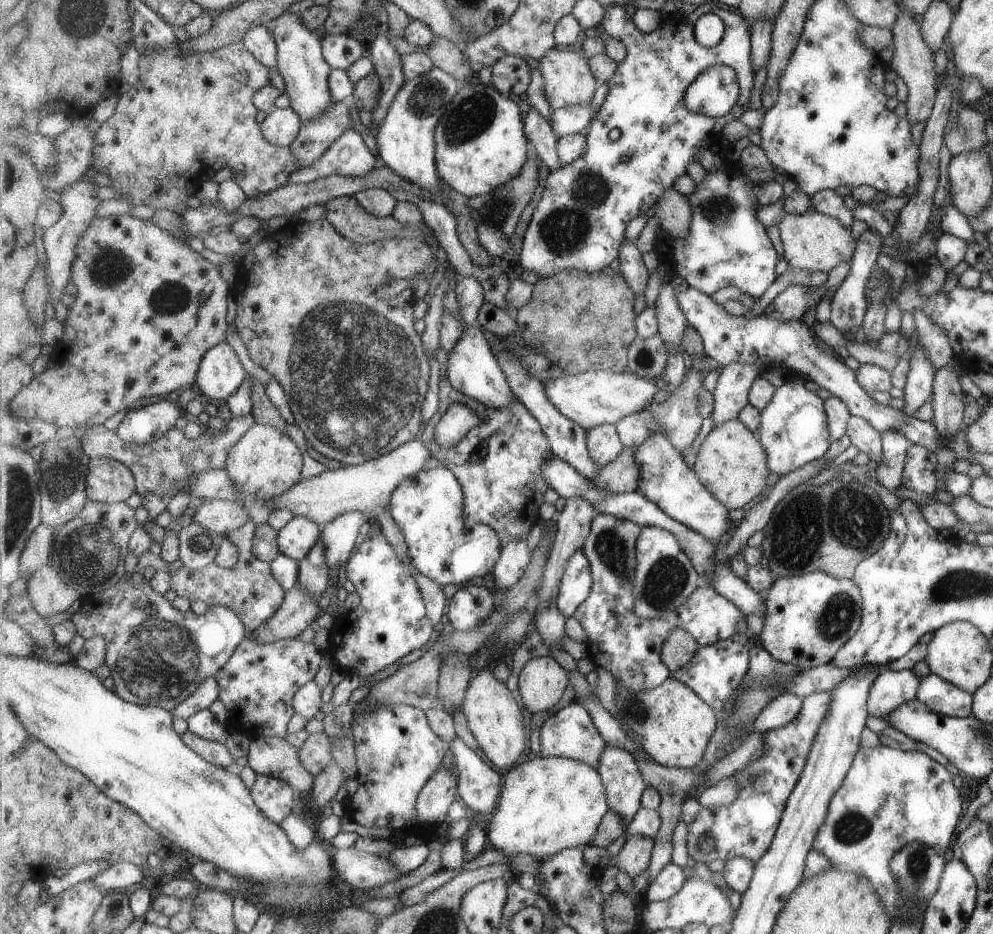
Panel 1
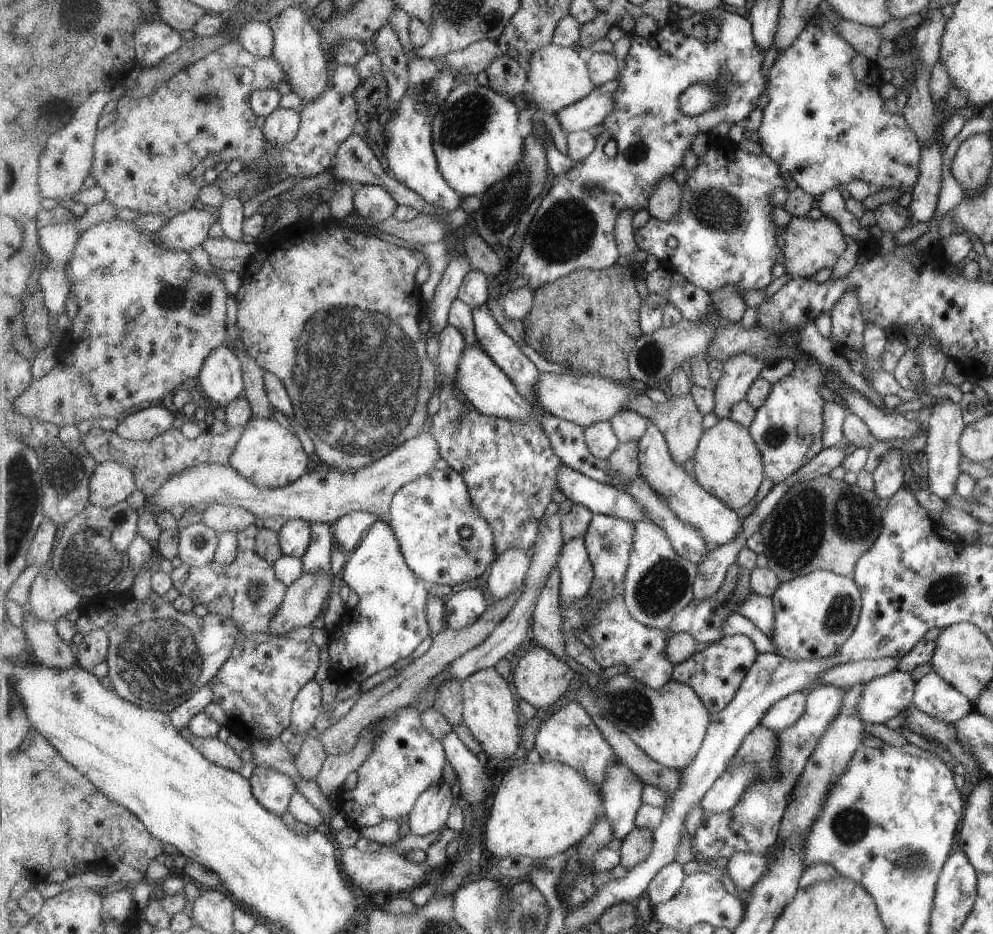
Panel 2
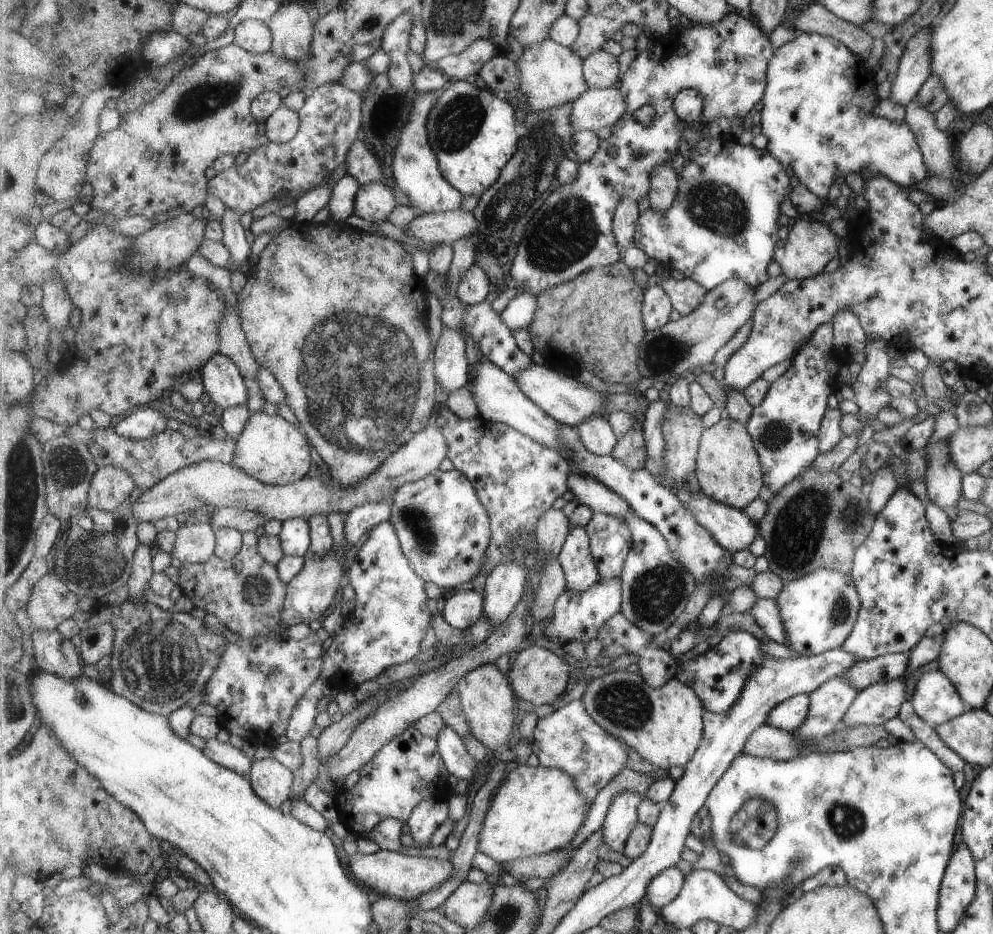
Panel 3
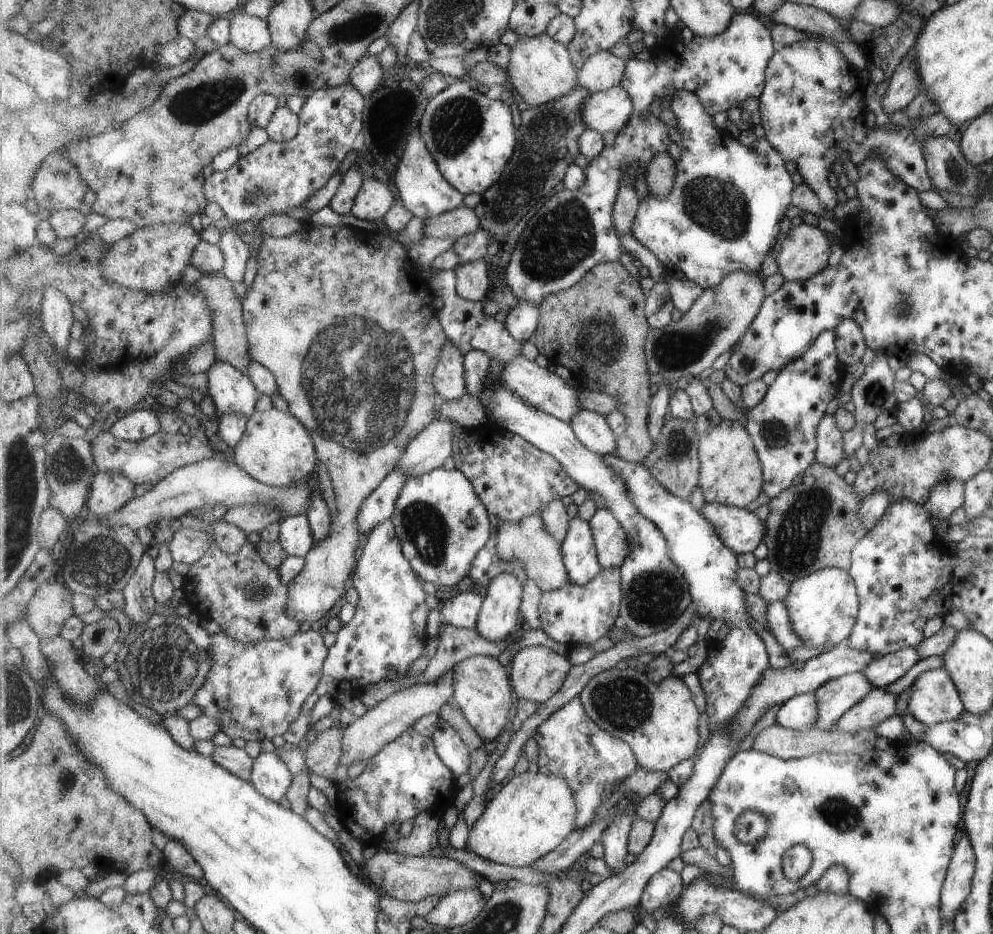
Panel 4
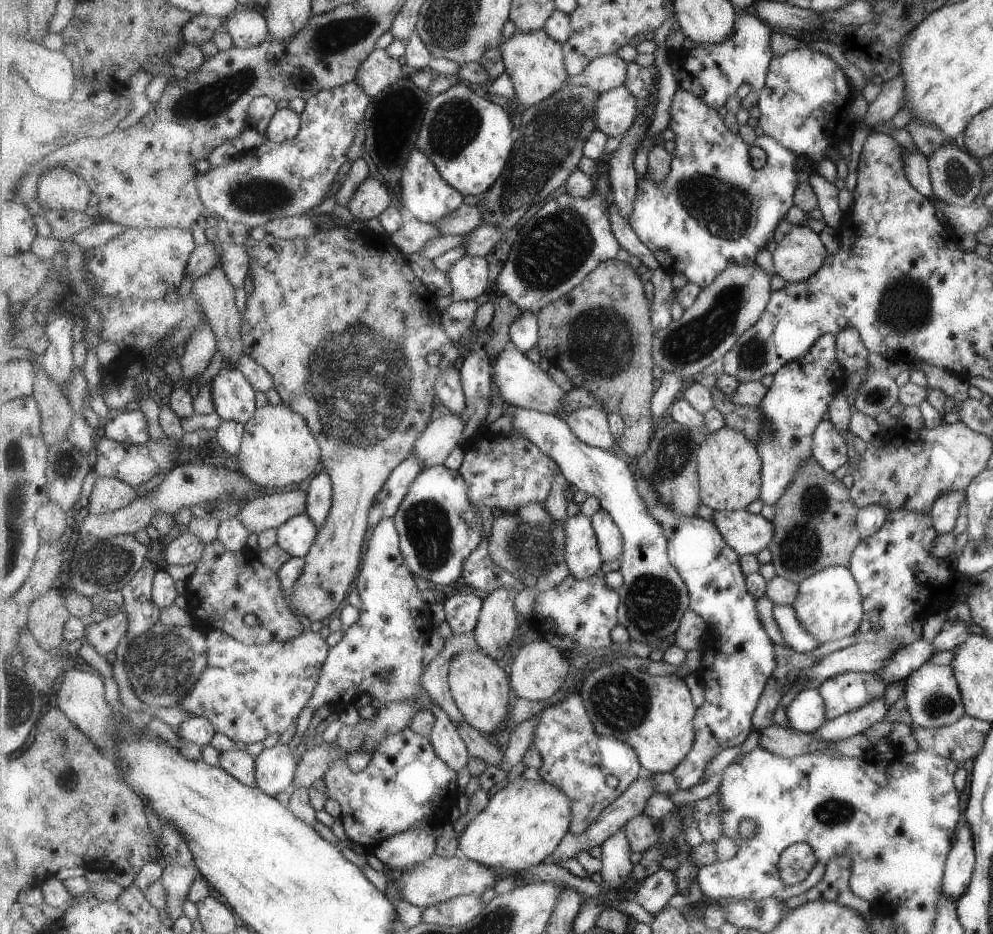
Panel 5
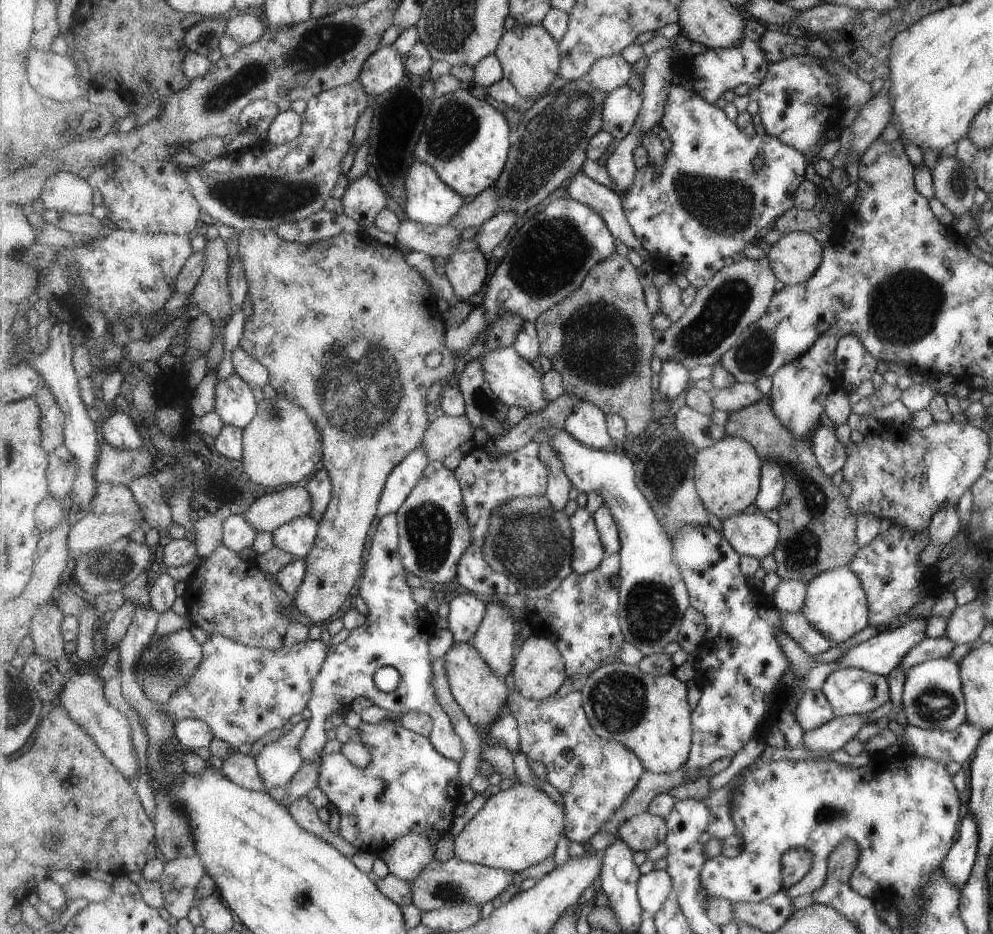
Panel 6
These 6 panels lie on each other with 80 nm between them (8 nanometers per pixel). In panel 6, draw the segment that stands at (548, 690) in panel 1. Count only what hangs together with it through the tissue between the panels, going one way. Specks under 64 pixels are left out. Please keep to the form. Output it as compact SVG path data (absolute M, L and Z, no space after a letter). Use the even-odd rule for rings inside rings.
M533 634L522 643L511 672L513 688L516 688L524 697L539 701L552 697L563 686L567 676L566 660L556 643L551 642L548 638Z

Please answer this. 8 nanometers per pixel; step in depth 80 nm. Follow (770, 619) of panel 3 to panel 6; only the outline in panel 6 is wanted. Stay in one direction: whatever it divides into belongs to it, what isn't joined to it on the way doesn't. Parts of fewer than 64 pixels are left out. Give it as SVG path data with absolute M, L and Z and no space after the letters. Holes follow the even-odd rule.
M781 611L782 628L789 633L800 645L801 650L815 656L827 650L830 640L827 640L807 619L801 611Z

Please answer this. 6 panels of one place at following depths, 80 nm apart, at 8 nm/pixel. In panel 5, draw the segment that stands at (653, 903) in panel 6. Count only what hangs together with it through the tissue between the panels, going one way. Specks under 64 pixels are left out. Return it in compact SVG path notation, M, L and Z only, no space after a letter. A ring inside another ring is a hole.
M661 868L641 883L635 901L653 915L662 912L670 904L669 900L679 892L677 875Z

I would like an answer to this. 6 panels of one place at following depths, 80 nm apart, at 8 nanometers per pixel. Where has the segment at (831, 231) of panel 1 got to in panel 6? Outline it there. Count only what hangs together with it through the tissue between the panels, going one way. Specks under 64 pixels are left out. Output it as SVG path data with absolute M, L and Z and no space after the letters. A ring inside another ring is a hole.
M805 231L783 235L768 248L767 256L778 280L785 286L805 282L816 272L822 261L817 238Z

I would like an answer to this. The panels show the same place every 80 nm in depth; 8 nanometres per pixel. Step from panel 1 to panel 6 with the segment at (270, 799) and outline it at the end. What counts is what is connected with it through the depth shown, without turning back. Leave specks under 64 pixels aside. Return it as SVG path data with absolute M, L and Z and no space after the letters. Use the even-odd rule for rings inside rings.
M301 720L286 736L264 746L255 756L261 777L267 788L285 788L304 764L299 748L309 728L309 721Z

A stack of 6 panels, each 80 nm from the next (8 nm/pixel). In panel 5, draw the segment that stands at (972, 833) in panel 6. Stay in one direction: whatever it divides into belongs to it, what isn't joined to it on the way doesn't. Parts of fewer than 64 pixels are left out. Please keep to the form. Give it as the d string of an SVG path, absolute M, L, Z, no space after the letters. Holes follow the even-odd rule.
M966 823L957 832L957 838L953 841L952 848L949 849L940 892L956 902L968 888L974 868L975 846L971 827Z

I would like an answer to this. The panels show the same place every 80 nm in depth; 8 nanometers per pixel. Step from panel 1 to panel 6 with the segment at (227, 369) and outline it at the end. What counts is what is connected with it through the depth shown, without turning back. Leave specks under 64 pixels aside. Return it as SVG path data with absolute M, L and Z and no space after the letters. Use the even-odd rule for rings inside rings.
M238 373L218 382L216 412L223 418L225 425L243 430L257 417L258 403L253 388Z

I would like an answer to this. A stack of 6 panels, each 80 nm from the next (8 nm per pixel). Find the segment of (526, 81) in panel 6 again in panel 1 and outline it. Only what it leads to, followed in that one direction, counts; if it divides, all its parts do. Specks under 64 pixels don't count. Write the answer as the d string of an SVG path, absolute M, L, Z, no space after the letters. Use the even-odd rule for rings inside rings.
M553 48L536 66L543 76L544 92L553 110L573 105L589 105L600 85L589 61L577 51Z

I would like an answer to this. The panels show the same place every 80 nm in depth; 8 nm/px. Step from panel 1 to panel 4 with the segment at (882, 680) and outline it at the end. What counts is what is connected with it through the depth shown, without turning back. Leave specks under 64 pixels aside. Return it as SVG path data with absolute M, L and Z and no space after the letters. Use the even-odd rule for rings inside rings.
M873 687L842 715L831 729L854 733L879 725L887 717L895 715L896 698L896 694L887 692L884 687Z

